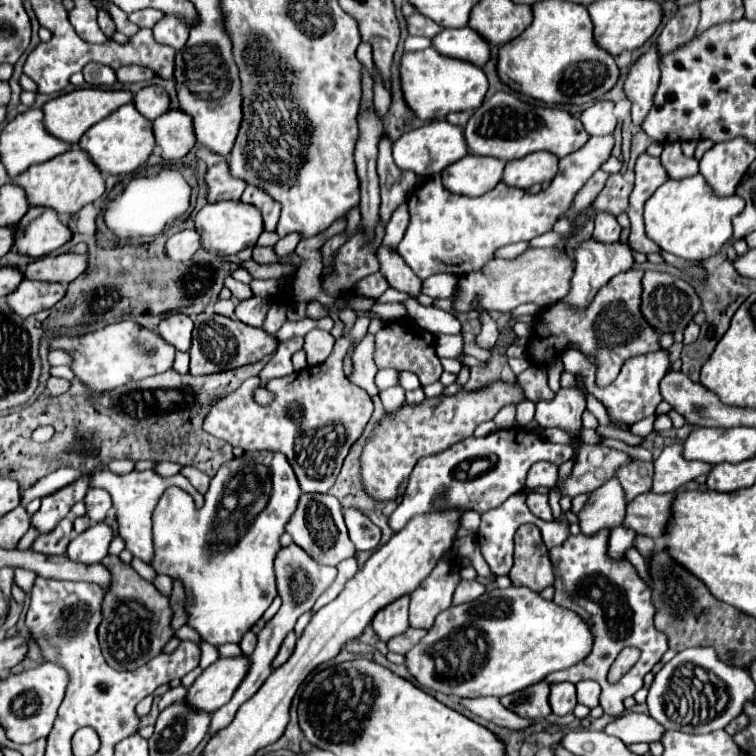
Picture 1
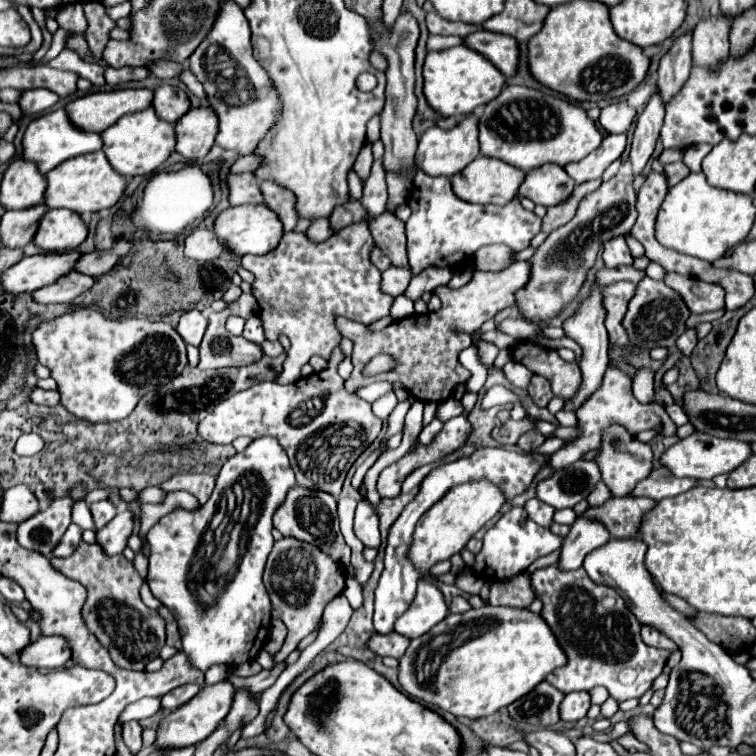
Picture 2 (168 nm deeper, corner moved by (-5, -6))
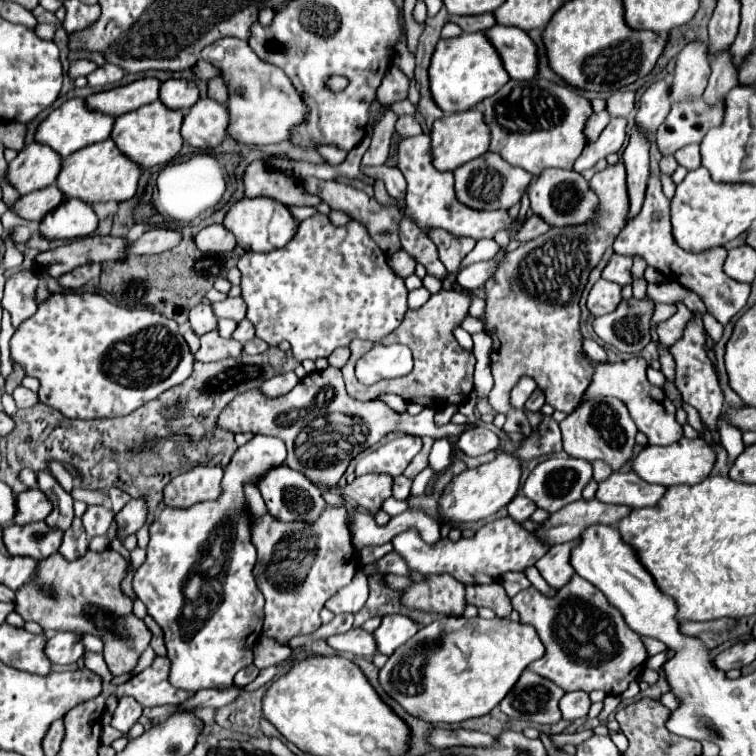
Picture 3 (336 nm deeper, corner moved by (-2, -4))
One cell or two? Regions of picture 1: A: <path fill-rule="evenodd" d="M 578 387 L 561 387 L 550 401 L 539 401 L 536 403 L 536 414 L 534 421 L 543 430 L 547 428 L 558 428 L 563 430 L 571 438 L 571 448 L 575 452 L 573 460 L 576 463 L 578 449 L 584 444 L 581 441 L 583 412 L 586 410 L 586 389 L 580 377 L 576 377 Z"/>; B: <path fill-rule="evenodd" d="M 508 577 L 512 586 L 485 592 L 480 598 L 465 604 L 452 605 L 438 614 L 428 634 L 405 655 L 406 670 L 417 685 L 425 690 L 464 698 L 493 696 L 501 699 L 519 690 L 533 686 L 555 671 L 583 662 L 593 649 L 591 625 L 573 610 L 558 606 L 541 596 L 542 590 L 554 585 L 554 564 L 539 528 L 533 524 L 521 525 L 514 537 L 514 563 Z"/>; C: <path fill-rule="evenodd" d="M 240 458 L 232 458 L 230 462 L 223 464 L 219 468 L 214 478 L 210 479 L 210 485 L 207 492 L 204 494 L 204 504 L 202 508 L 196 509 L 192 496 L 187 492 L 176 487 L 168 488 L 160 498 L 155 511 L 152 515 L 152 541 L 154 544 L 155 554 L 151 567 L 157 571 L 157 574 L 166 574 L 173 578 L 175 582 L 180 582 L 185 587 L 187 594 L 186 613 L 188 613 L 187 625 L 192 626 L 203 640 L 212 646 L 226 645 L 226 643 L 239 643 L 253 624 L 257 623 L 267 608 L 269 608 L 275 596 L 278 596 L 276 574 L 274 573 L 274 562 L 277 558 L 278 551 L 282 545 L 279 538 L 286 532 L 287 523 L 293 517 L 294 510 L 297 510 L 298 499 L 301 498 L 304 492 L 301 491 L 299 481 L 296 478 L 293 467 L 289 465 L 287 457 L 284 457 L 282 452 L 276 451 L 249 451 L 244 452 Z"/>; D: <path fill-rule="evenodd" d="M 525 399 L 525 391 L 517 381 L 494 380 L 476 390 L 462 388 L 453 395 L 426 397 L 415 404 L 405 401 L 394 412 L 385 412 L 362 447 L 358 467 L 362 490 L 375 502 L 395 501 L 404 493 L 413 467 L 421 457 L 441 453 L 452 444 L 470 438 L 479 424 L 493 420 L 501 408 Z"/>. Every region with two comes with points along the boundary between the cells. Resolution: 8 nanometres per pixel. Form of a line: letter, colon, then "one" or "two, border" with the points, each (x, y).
A: one
B: two, border (512, 586), (526, 585), (539, 593)
C: one
D: one

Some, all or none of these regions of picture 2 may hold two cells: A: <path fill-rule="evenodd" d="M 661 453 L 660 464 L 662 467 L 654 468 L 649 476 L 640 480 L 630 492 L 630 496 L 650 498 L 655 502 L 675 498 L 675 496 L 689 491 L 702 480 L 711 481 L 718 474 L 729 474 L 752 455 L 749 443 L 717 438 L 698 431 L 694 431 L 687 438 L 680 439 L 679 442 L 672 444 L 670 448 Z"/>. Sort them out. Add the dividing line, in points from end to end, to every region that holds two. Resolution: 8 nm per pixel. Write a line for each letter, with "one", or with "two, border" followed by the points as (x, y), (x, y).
A: two, border (662, 467), (666, 467), (679, 478), (690, 477), (699, 482)

